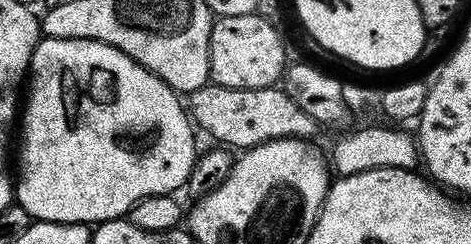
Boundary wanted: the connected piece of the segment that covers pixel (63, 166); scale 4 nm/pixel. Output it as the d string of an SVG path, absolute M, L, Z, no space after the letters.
M51 36L39 39L36 50L32 54L32 62L28 73L28 91L24 96L24 107L20 112L20 132L22 128L22 165L16 168L16 202L35 221L47 220L57 224L85 224L97 226L106 220L121 220L131 208L149 196L168 196L177 193L187 183L190 171L196 159L194 150L195 125L192 123L187 109L180 101L179 93L169 88L156 74L152 74L144 66L140 66L128 54L118 48L108 46L95 40L65 40Z

